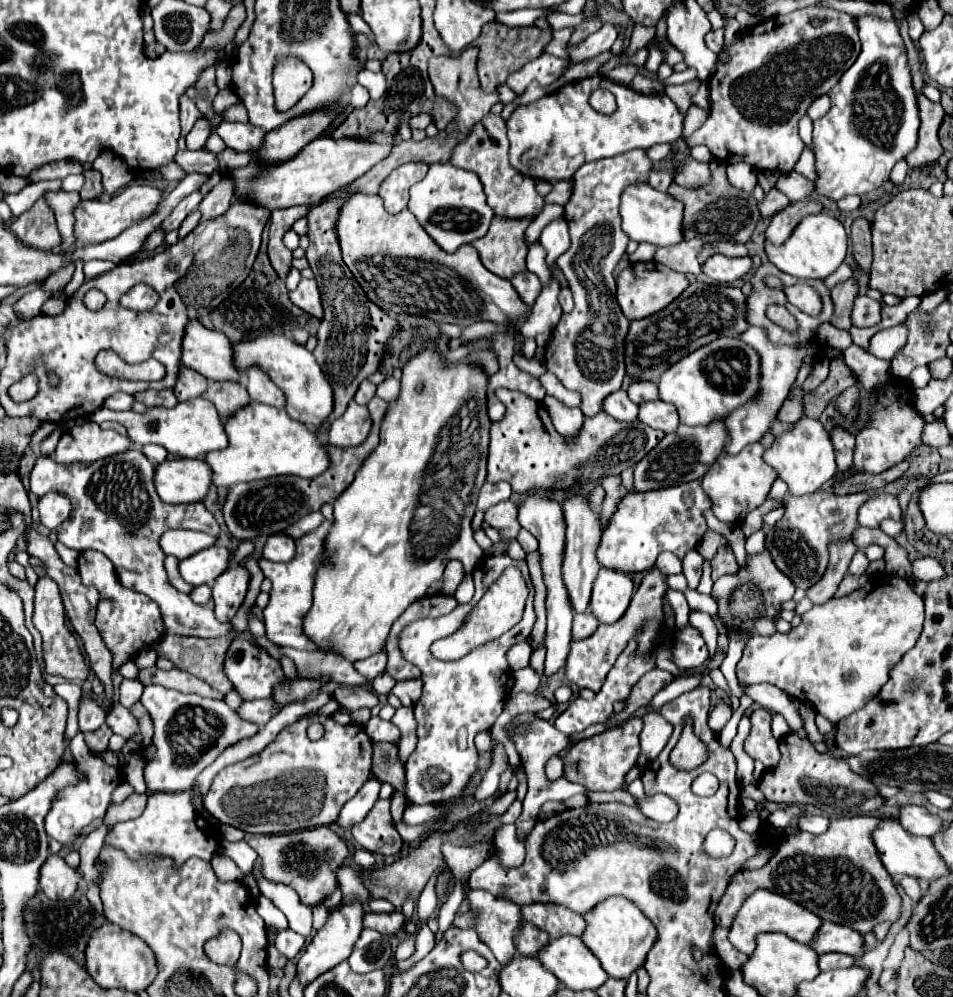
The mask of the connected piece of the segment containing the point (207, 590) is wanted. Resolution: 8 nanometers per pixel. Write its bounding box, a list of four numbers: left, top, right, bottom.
[191,585,211,605]

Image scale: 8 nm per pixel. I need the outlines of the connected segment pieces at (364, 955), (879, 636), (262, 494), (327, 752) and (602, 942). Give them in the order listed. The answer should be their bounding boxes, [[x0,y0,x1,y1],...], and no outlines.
[[347,928,393,973],[737,573,923,723],[223,397,387,539],[203,717,371,833],[581,897,657,979]]

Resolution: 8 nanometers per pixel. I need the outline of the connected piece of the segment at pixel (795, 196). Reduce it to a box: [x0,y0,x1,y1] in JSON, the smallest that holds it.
[777,171,813,201]

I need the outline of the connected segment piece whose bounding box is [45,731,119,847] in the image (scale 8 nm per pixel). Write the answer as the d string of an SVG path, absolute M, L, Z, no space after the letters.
M81 731L71 739L69 749L71 749L77 765L81 765L81 769L85 769L85 773L89 773L89 777L85 781L81 781L81 785L75 785L73 789L65 789L65 793L61 793L61 797L57 797L57 801L53 803L53 809L45 817L47 835L51 839L59 841L65 847L67 845L73 845L75 839L79 839L83 827L87 827L93 819L99 819L99 817L105 815L105 811L109 807L109 801L111 801L111 793L119 785L117 767L107 765L101 757L93 755L89 751L89 747L85 745Z

